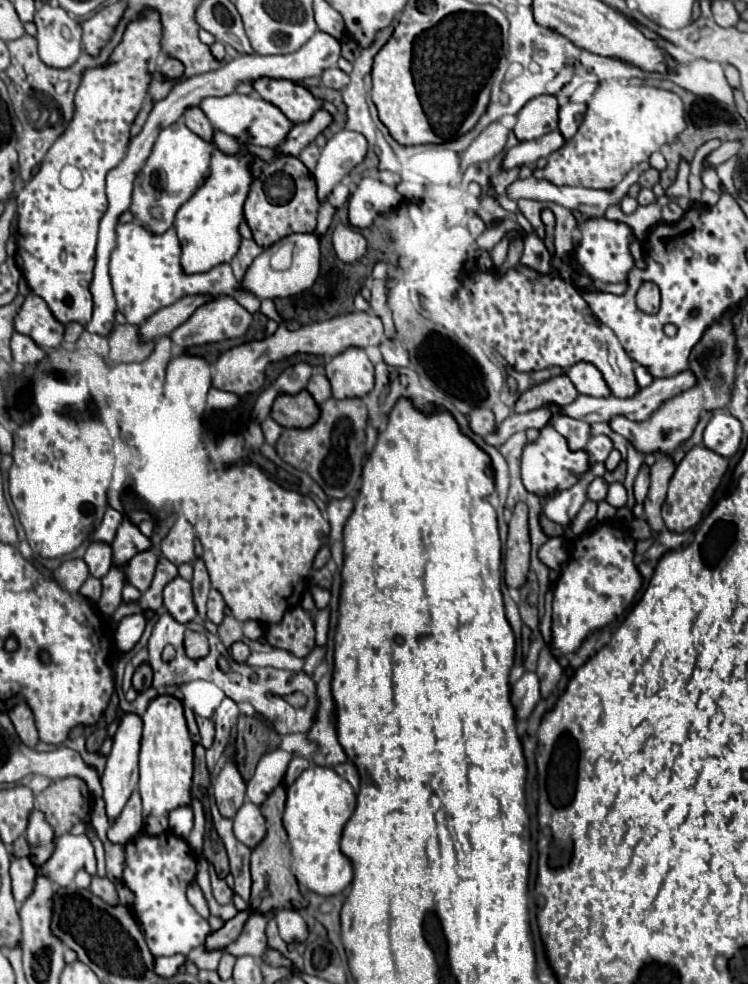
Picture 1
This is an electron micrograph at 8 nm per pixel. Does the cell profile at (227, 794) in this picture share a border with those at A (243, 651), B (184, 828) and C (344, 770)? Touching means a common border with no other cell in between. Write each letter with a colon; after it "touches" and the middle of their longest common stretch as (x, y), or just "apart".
A: apart
B: apart
C: apart

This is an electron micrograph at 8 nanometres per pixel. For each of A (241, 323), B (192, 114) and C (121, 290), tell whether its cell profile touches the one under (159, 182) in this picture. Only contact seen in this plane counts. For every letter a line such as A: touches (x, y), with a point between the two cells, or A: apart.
A: apart
B: touches (194, 132)
C: touches (152, 230)

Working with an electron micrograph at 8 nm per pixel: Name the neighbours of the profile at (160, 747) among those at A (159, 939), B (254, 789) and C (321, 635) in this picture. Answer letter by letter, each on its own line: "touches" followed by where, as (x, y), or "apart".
A: touches (154, 836)
B: apart
C: apart

